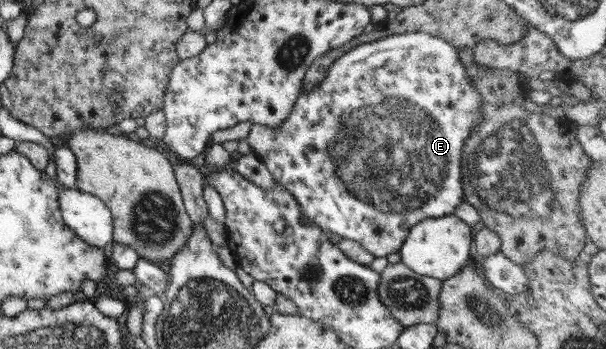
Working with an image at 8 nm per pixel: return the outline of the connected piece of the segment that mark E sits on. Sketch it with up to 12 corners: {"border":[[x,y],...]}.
{"border":[[423,32],[357,45],[250,151],[373,258],[462,202],[481,117]]}

